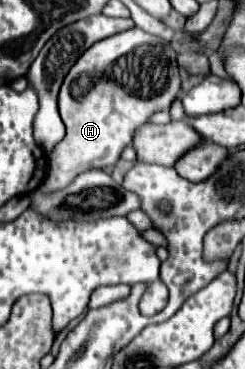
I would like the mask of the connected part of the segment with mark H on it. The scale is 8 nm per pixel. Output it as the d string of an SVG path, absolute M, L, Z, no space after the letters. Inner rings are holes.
M134 27L94 43L90 49L82 53L76 65L72 65L60 87L58 109L66 125L66 137L48 155L48 175L40 185L40 191L52 193L52 189L64 189L64 185L70 185L76 179L76 175L92 167L104 169L108 165L116 165L122 149L132 141L134 131L142 123L146 123L152 117L152 113L170 109L178 93L180 69L176 63L176 51L166 39ZM130 53L132 59L126 59L130 61L126 69L132 75L134 89L126 89L124 85L116 83L114 75L110 73L112 65L120 57L130 57ZM84 81L94 83L82 95L80 89Z

